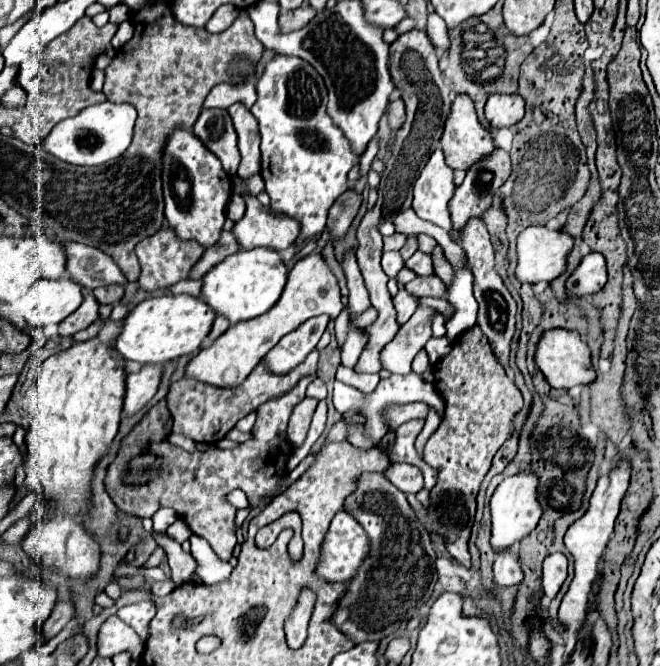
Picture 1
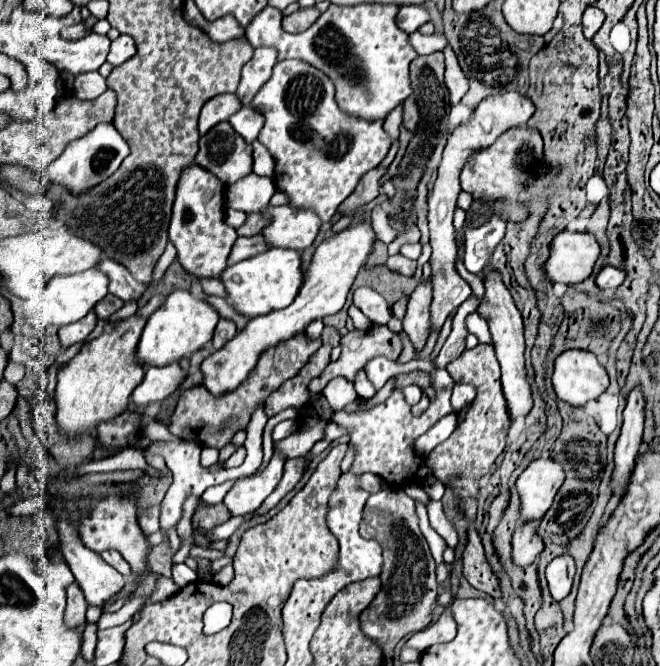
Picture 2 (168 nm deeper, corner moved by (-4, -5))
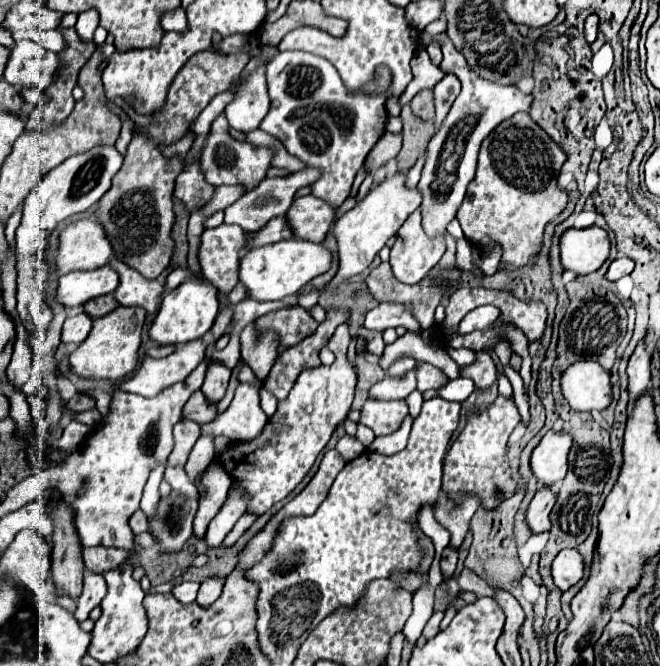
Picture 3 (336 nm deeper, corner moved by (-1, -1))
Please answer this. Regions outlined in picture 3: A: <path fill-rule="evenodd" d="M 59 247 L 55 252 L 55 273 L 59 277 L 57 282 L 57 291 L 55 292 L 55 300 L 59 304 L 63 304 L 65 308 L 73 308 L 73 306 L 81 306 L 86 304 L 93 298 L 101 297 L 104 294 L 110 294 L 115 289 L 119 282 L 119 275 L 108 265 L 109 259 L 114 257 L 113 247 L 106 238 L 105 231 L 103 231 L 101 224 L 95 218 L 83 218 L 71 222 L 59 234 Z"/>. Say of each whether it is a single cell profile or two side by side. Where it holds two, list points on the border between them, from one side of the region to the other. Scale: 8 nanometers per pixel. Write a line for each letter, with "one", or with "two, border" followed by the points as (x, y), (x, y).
A: two, border (107, 265), (86, 270), (74, 269), (59, 277)

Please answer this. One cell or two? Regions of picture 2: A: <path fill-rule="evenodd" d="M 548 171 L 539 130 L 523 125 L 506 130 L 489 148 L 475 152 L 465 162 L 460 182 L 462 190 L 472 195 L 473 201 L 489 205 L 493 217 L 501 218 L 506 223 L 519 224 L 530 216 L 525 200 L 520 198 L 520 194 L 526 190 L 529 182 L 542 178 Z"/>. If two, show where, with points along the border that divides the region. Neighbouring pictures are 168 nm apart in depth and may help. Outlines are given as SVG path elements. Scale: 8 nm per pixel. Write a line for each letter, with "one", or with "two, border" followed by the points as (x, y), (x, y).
A: one

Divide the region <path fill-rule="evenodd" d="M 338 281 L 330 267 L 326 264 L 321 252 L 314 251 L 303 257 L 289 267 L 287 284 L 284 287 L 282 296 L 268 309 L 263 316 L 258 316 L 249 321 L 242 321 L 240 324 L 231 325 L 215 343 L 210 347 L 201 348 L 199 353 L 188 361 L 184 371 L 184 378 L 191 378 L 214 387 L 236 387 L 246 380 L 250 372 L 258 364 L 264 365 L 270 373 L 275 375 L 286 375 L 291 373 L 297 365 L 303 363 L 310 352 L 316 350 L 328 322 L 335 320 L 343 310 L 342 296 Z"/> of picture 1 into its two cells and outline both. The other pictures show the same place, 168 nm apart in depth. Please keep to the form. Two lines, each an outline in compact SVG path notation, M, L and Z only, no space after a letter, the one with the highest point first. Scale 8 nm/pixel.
M314 251L303 257L300 261L296 262L289 267L287 284L284 287L282 296L268 309L267 313L263 316L258 316L249 321L242 321L240 324L231 325L215 343L210 347L201 348L199 353L188 361L184 371L184 378L191 378L200 382L207 383L207 385L214 385L214 387L236 387L241 385L246 380L250 372L259 364L260 359L280 341L281 337L287 335L292 330L299 328L299 325L311 317L317 317L322 314L329 315L331 320L335 320L343 310L342 296L338 281L330 267L326 264L321 252Z
M325 314L307 319L299 328L281 337L264 358L260 359L259 364L275 375L291 373L292 369L306 360L310 352L316 350L330 320L331 317Z

